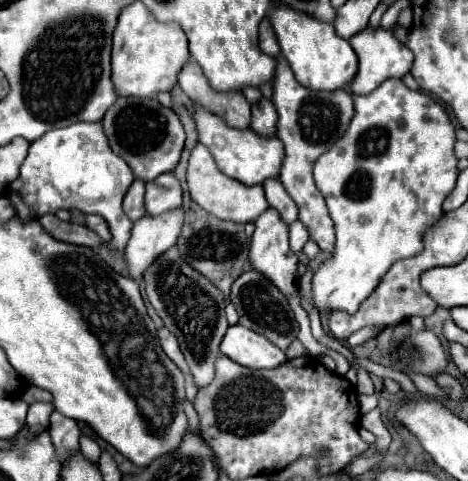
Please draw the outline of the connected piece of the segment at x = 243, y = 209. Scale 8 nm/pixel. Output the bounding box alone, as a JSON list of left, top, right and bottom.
[187,143,267,223]

